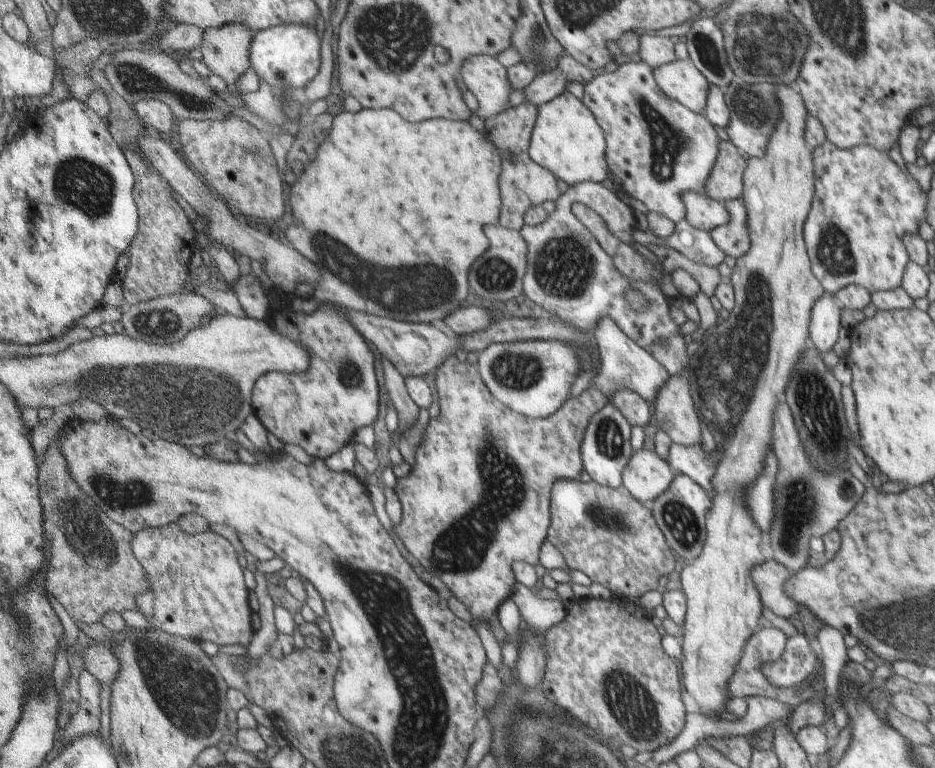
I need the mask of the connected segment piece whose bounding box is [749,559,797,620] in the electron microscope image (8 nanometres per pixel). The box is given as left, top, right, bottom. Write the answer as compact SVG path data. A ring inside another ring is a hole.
M771 559L753 566L749 576L753 578L753 586L759 594L760 602L773 615L787 620L796 617L797 602L783 592L783 586L790 576L785 567Z

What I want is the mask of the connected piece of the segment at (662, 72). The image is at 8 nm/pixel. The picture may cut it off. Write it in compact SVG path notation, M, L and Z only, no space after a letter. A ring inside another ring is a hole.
M677 58L671 63L653 67L653 75L669 100L677 100L693 112L704 113L709 82L689 58Z

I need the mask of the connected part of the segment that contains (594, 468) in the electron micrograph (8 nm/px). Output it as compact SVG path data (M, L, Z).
M606 405L593 414L585 430L585 437L581 438L580 449L583 470L591 481L604 486L613 486L613 489L620 489L623 482L623 471L631 456L631 446L629 446L629 423L615 406Z

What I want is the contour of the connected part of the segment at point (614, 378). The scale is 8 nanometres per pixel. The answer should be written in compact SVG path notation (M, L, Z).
M609 317L597 322L592 335L598 347L601 368L599 374L593 376L591 385L609 398L612 398L613 392L617 390L631 390L645 402L655 400L657 390L670 378L665 368L662 368L661 364L658 364L646 350L629 340Z

